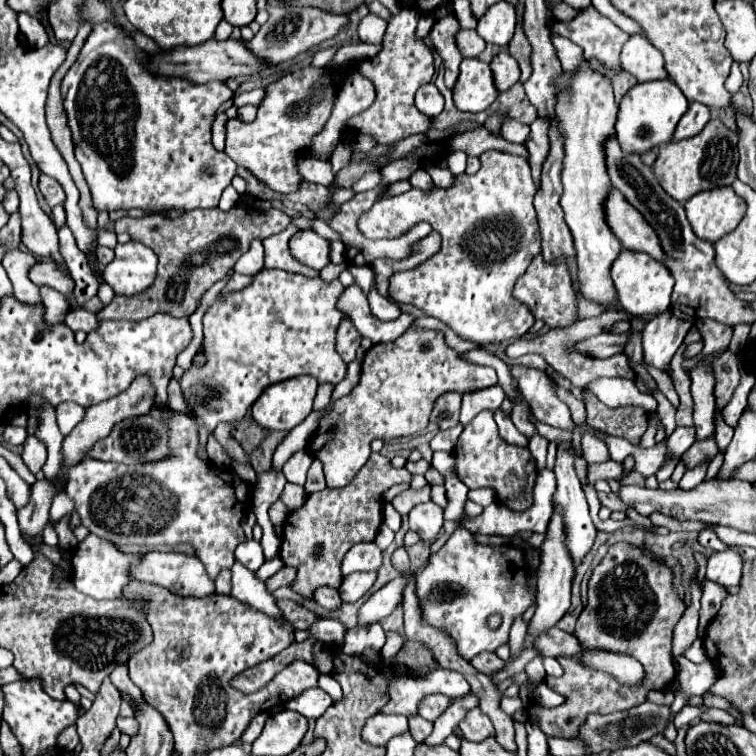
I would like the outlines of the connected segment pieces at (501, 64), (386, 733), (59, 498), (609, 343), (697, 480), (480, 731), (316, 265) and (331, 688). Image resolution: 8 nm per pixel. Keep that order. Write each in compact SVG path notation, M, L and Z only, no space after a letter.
M498 53L492 63L490 63L492 75L494 75L494 85L498 91L508 91L518 79L520 79L520 67L518 63L506 53Z
M377 714L370 717L363 727L361 737L364 741L385 747L393 736L409 730L408 719L404 715Z
M60 491L56 495L56 499L52 501L52 509L50 509L50 523L56 523L62 515L72 511L72 503L68 503L68 497L64 495L64 491Z
M608 331L608 333L600 333L596 337L590 337L590 339L582 341L582 343L578 343L574 347L574 351L582 353L582 355L596 357L596 359L606 359L606 357L624 353L626 343L628 343L628 333L616 335L616 333Z
M709 462L703 463L692 470L688 470L680 480L678 487L684 490L692 489L704 481Z
M480 707L470 709L468 715L460 721L458 727L460 727L464 739L468 739L468 741L484 741L486 737L494 735L492 723L490 723L490 719L480 711Z
M300 231L290 239L290 251L294 259L316 271L320 271L330 263L328 247L330 247L328 241L316 235L314 231Z
M320 675L320 679L318 679L318 687L322 687L324 691L328 691L328 693L332 695L334 703L342 699L342 689L340 689L340 685L338 685L330 675Z

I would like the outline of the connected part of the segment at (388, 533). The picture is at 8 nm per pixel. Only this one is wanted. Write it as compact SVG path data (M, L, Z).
M382 525L380 527L380 533L378 533L378 537L376 537L376 545L380 545L380 549L386 549L390 543L392 543L392 539L394 539L394 531L392 529L388 529L386 525Z

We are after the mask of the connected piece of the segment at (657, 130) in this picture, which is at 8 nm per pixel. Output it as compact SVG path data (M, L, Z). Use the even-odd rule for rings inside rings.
M658 79L658 81L646 81L636 83L620 101L618 109L618 121L616 121L616 139L622 147L622 151L642 155L646 151L656 149L662 143L668 143L674 139L674 129L682 115L688 109L688 99L680 91L680 87L670 79Z

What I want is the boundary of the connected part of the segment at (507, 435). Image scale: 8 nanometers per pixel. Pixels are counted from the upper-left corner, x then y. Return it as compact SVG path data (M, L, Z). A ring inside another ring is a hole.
M500 409L494 413L494 419L498 423L498 429L500 429L500 437L504 441L508 441L510 445L516 445L516 447L528 447L528 439L524 439L524 435L520 435L514 427L514 423L508 419L508 415L504 415Z

